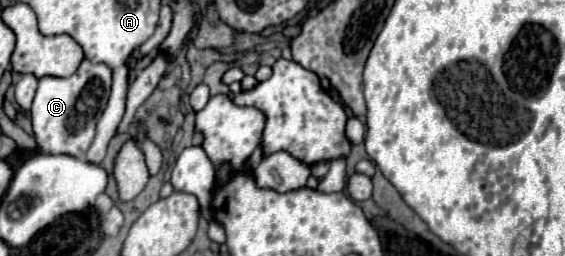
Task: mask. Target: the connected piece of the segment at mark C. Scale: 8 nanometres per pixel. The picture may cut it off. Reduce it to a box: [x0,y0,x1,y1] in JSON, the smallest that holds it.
[31,60,111,158]

